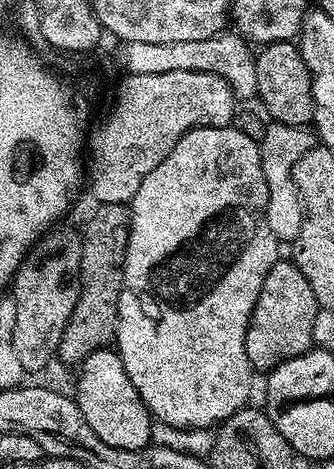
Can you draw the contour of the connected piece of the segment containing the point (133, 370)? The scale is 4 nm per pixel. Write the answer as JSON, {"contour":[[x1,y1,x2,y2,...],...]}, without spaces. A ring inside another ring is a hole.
{"contour":[[201,125,199,129,192,129,182,135,182,139,174,143,170,155,166,155,166,159,162,159,162,163,158,163,158,167,154,167,154,171,150,171,146,179,142,179,142,187,138,187,130,202,132,218,124,256,124,286,118,299,114,348,120,354,126,367,126,375,130,375,130,383,134,383,148,412,159,424,175,430,187,430,189,427,193,430,207,430,209,427,219,426,227,417,249,404,248,396,252,393,254,370,250,359,246,359,246,331,252,318,254,303,262,291,262,283,266,280,266,271,270,271,270,267,274,267,274,263,281,256,281,246,274,231,270,231,270,223,266,223,264,218,268,192,266,175,262,175,262,159,257,138,236,128,232,125]]}

